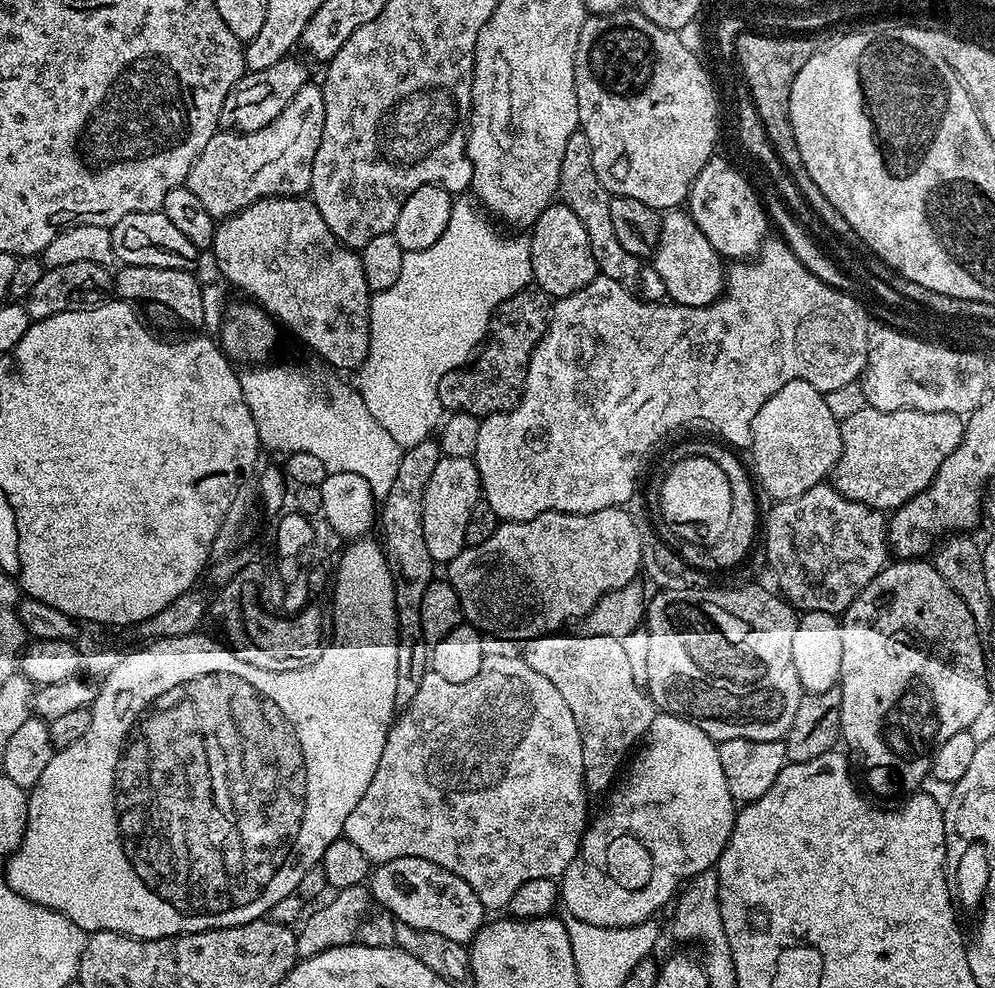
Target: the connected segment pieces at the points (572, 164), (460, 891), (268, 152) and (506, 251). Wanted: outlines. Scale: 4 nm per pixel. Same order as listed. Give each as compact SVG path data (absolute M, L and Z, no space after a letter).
M577 130L570 134L570 142L566 144L558 196L566 206L570 206L570 210L574 210L574 214L578 214L578 218L582 218L582 226L586 226L586 235L590 238L590 250L594 250L594 262L599 275L614 278L614 282L618 282L626 291L634 293L642 300L660 302L667 297L666 283L659 277L658 270L649 267L647 272L644 272L645 261L630 254L630 250L626 250L622 242L618 242L618 234L614 232L614 221L610 219L612 196L606 190L606 186L602 186L594 170L590 138L586 138L582 131Z
M407 856L379 865L371 873L370 891L399 923L442 934L442 938L450 938L456 944L467 945L475 940L486 923L486 910L482 902L478 902L478 894L474 894L458 874L450 874L450 870L434 862L426 862L426 858Z
M309 82L290 98L290 104L270 126L253 132L217 131L188 171L186 187L214 218L227 218L269 196L303 197L312 186L314 154L326 122L324 89Z
M460 198L453 203L450 226L446 226L442 238L438 238L434 246L404 253L398 282L394 282L390 290L375 293L370 306L370 340L410 340L412 344L424 344L430 340L430 356L444 366L442 375L457 371L469 363L468 352L475 353L481 347L482 338L489 335L490 325L500 305L516 292L524 291L532 280L532 246L529 237L520 234L517 240L503 240L496 233L497 225L471 199L464 199L468 198Z

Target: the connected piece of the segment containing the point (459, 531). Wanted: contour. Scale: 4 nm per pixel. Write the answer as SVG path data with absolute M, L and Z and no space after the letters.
M441 455L438 466L434 466L434 474L430 474L430 486L426 486L422 518L426 550L430 550L433 561L447 562L464 549L466 522L470 522L470 514L481 496L480 471L476 468L475 459Z

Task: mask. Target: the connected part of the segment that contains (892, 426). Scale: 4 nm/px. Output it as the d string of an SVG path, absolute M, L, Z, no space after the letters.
M867 406L859 410L856 414L850 415L842 421L840 433L842 434L842 450L840 457L834 469L834 487L841 496L845 496L848 500L856 500L860 504L865 504L868 508L877 510L895 510L901 508L903 504L914 499L920 492L925 492L935 480L938 470L944 467L946 458L950 457L957 446L962 443L964 438L965 421L961 417L950 414L949 412L923 412L922 410L894 410L887 412L886 410L878 410L871 406Z

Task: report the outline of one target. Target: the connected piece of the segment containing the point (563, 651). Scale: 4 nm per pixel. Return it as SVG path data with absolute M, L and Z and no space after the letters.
M545 634L527 641L523 645L522 658L532 670L538 670L542 678L554 682L566 706L570 706L574 722L578 722L584 782L589 793L607 793L625 767L630 753L647 736L658 709L642 684L634 680L621 639L589 634L564 635Z

